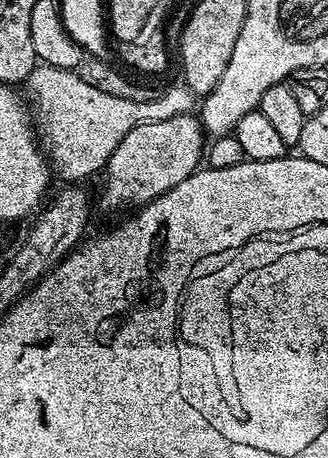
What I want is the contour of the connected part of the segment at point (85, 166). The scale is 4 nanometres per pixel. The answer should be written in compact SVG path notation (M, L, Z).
M37 63L36 68L28 75L27 88L26 100L30 105L31 115L34 117L34 131L38 137L39 147L47 163L51 167L52 164L56 167L57 174L64 179L64 182L84 182L87 176L92 176L95 172L96 175L103 173L104 165L107 164L110 154L114 154L118 142L122 142L122 138L126 138L126 134L130 134L134 126L189 115L193 111L192 103L194 103L192 91L183 86L168 88L165 92L161 91L150 102L130 102L130 98L117 98L115 94L105 94L103 90L82 82L82 78L78 78L74 70L67 72L61 68L41 63Z

